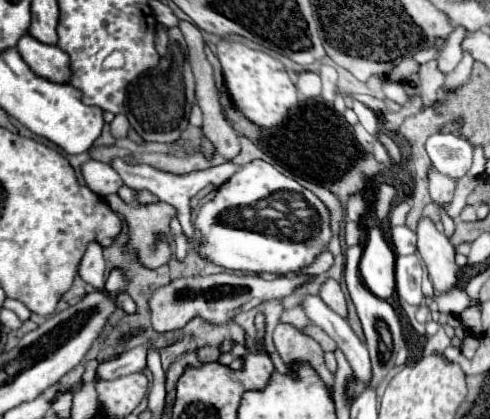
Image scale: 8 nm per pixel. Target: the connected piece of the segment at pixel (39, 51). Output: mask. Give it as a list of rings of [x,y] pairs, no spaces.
[[[23,35],[17,43],[17,51],[21,53],[23,61],[37,73],[55,83],[67,83],[71,77],[69,55],[61,51],[57,45],[45,45],[31,35]]]

